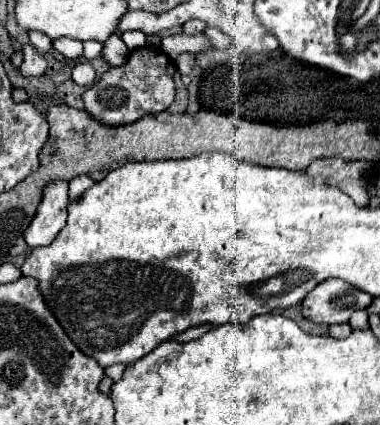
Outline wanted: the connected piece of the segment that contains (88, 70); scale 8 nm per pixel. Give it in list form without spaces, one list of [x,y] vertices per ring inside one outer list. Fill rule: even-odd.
[[[81,61],[81,63],[77,63],[73,67],[73,75],[71,77],[73,77],[73,81],[77,85],[89,87],[89,85],[93,85],[97,81],[97,71],[95,71],[95,67],[89,61]]]

